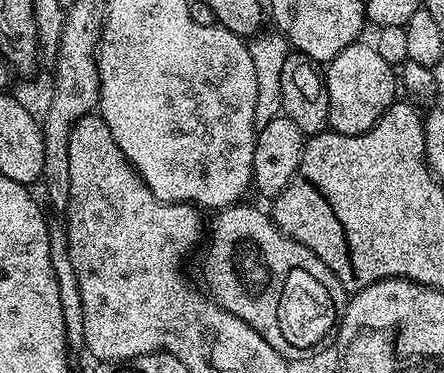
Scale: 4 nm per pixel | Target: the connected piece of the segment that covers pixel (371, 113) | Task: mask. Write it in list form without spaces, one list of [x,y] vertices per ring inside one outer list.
[[[349,45],[324,70],[329,96],[328,128],[335,133],[365,133],[392,107],[399,93],[394,66],[369,45]]]

